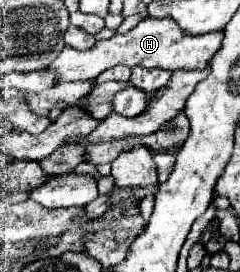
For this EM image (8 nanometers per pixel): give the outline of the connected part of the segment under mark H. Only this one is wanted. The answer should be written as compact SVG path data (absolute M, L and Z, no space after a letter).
M143 19L137 23L137 27L133 27L131 31L123 33L123 35L115 35L111 39L103 39L97 41L91 49L73 49L69 45L63 47L63 51L57 55L57 59L45 67L45 71L55 75L55 85L63 83L63 81L91 81L95 79L99 73L103 73L109 67L115 65L127 65L127 67L135 67L135 65L143 65L143 67L157 67L157 69L165 69L165 71L177 71L177 69L203 69L203 65L207 65L207 61L219 51L223 41L223 33L221 31L213 31L213 33L205 33L205 35L195 35L191 37L189 33L183 33L183 29L175 27L171 19Z

